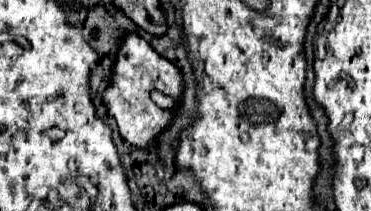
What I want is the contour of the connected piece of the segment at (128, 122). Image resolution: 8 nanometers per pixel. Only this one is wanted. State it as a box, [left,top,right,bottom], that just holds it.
[104,34,184,148]

